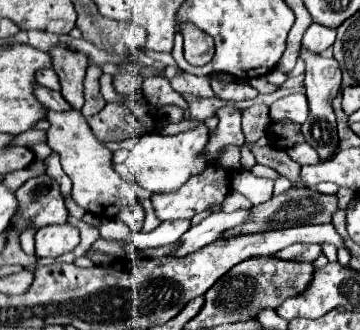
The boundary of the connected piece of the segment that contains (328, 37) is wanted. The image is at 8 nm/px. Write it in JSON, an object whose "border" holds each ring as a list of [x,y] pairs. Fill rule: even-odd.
{"border":[[[312,23],[306,29],[302,43],[304,43],[306,49],[310,49],[314,53],[322,53],[324,49],[332,47],[334,39],[336,39],[336,31],[334,29],[328,29],[328,27],[320,25],[320,23]]]}

